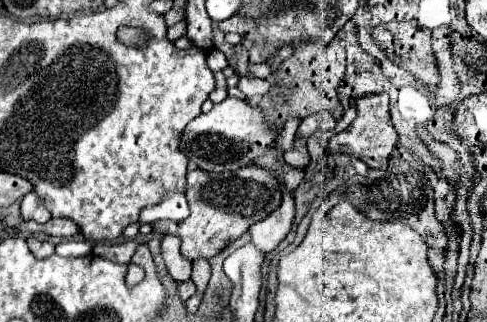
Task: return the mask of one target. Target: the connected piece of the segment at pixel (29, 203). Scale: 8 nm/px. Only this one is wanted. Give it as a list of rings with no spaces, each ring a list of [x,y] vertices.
[[[29,192],[21,200],[21,214],[23,214],[23,220],[35,220],[35,222],[51,220],[51,212],[47,212],[47,208],[41,204],[41,200],[35,196],[35,192]]]

